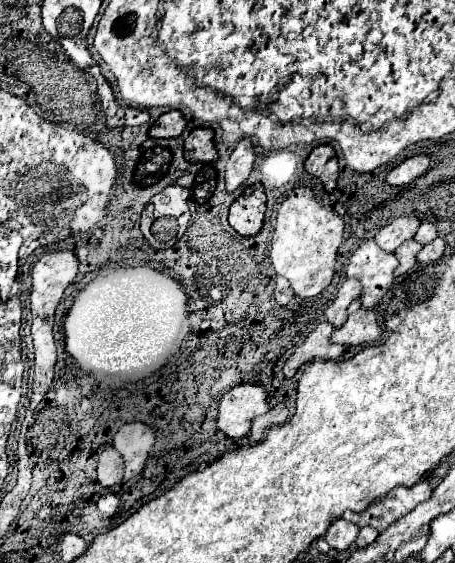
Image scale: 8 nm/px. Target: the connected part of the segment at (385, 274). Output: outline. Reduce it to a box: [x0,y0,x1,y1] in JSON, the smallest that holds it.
[347,240,397,308]

